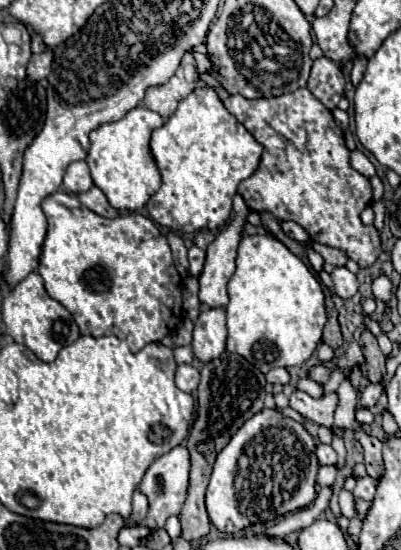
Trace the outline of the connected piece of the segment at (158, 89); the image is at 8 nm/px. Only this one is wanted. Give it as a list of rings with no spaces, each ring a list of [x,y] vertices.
[[[186,52],[180,68],[166,84],[152,86],[146,90],[144,106],[148,110],[158,112],[164,120],[168,120],[174,114],[178,102],[184,100],[196,88],[198,82],[200,82],[200,78],[198,78],[198,70],[196,70],[196,60],[194,60],[192,52]]]

